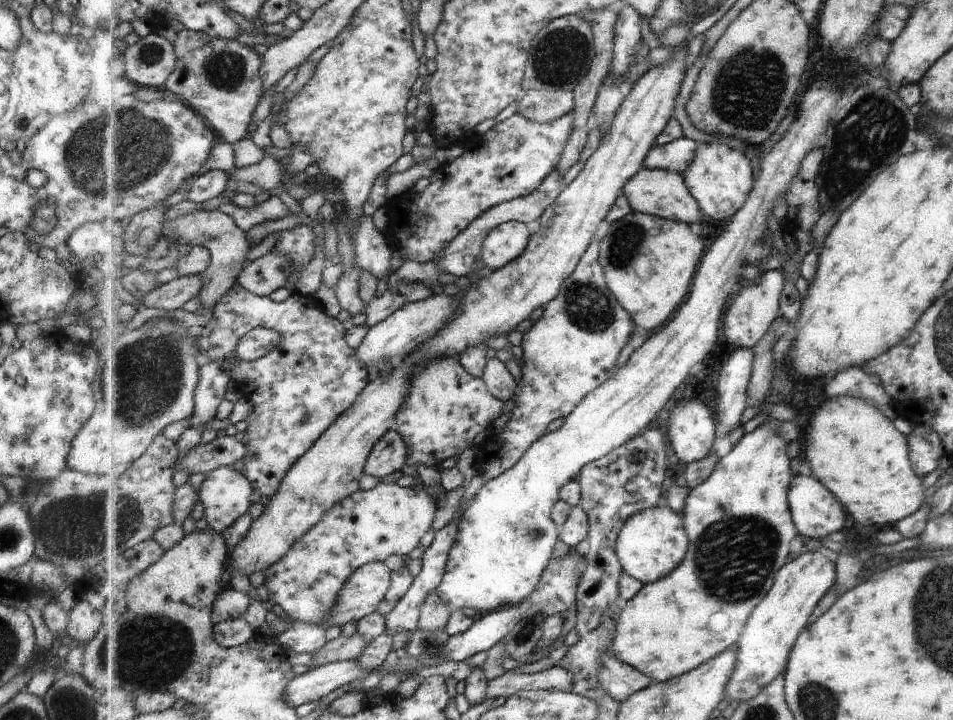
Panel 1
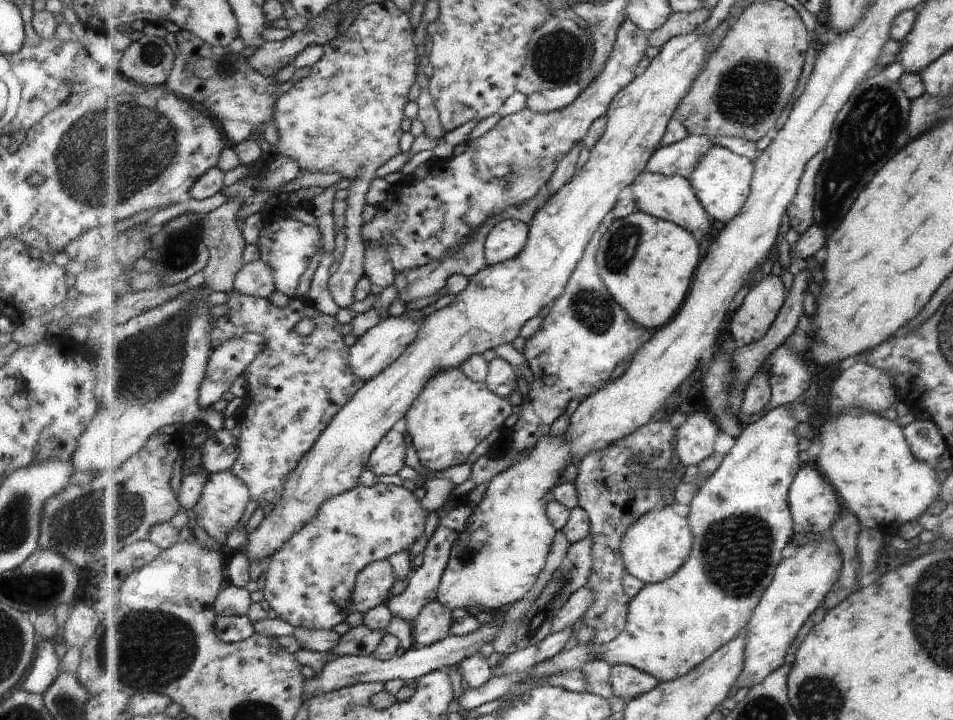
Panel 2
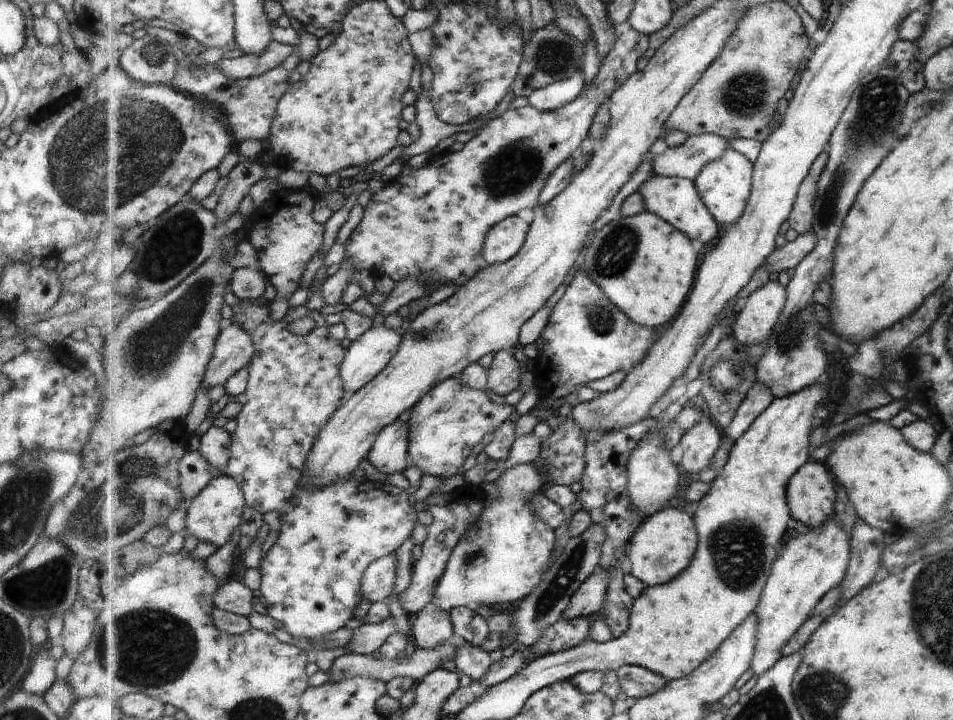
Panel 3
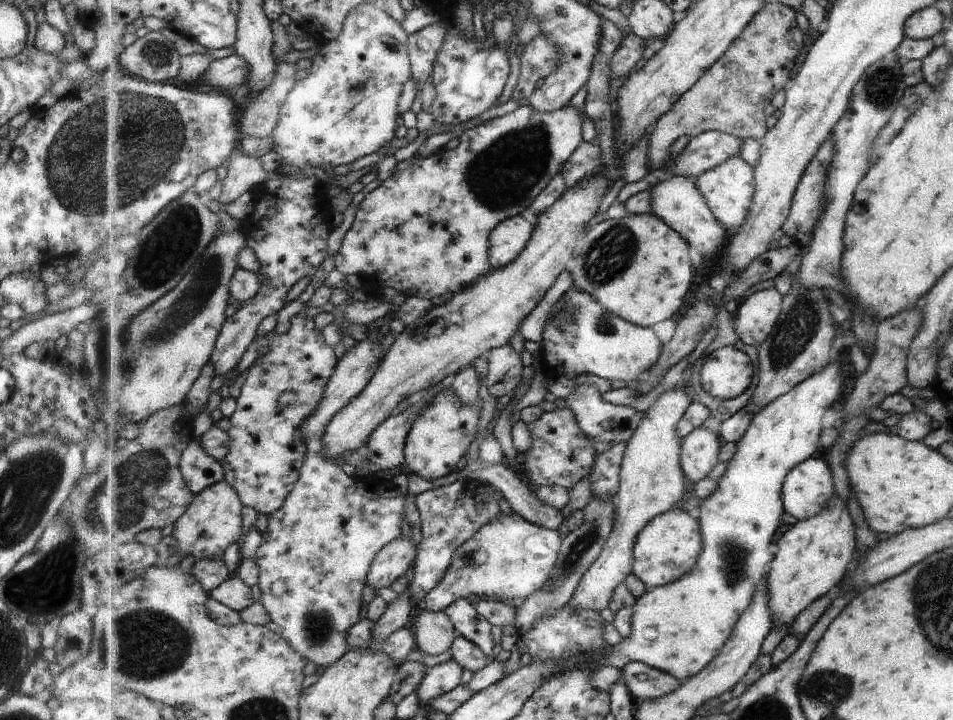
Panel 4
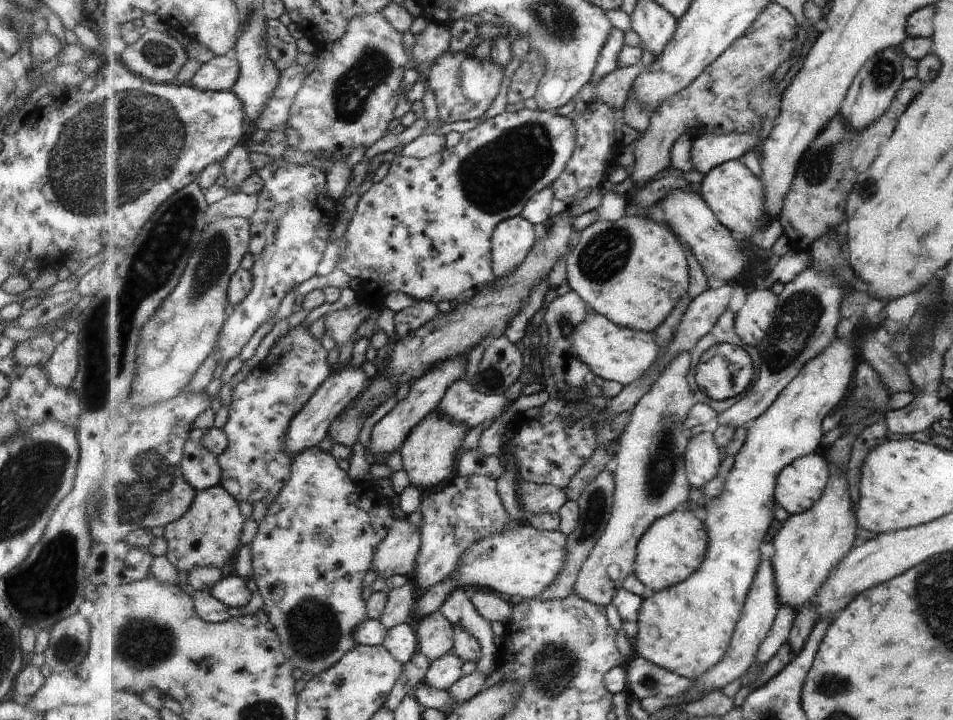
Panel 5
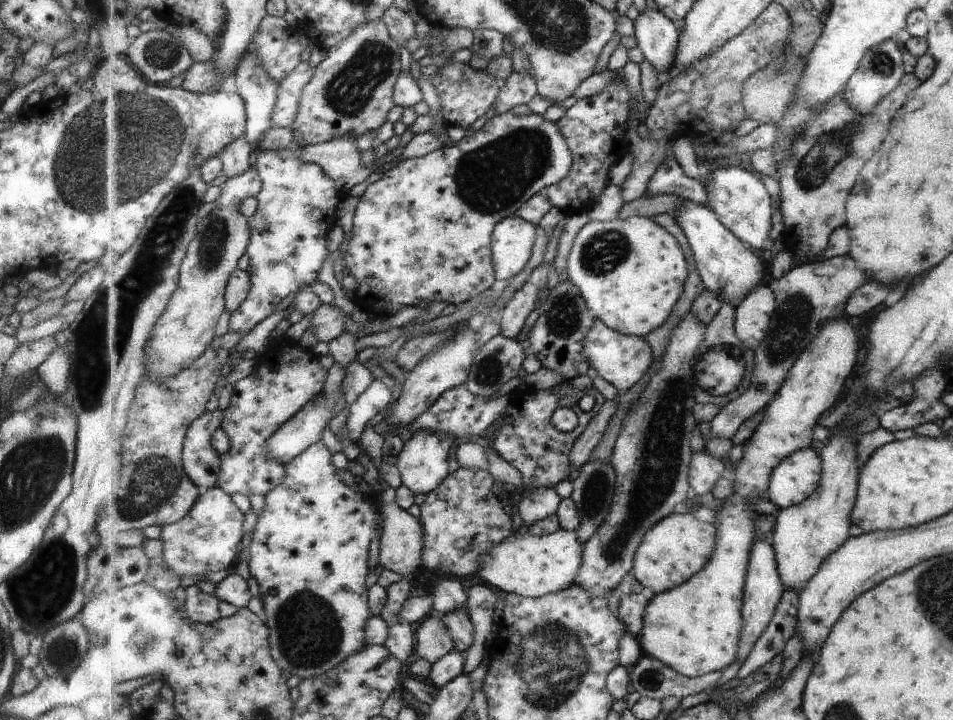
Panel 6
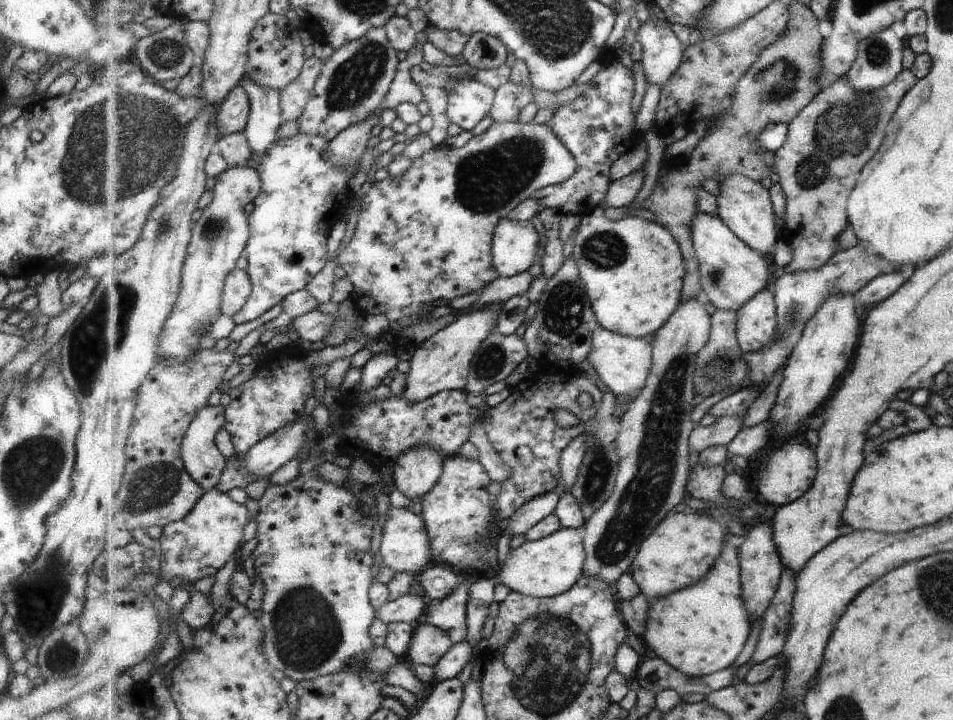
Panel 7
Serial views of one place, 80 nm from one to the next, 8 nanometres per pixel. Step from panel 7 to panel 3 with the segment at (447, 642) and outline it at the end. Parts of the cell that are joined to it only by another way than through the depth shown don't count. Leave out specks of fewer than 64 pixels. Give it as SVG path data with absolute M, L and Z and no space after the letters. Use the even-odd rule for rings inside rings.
M431 601L417 616L412 626L410 633L416 647L422 649L433 648L434 646L441 646L451 640L451 636L455 634L454 624L450 611L439 608L433 601Z

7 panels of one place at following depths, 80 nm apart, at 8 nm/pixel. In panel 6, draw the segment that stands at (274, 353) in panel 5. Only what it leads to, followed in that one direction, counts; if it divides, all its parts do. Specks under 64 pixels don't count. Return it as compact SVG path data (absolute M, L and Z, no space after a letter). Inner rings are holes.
M287 340L280 343L273 341L268 345L268 349L274 352L274 356L256 360L252 373L234 384L229 406L224 410L221 428L229 435L230 447L225 454L220 455L222 463L219 482L216 486L229 494L266 496L285 480L288 466L285 462L281 462L281 459L272 457L270 441L280 432L281 427L302 409L304 404L325 388L325 382L327 382L327 369L319 365L319 355L312 349Z

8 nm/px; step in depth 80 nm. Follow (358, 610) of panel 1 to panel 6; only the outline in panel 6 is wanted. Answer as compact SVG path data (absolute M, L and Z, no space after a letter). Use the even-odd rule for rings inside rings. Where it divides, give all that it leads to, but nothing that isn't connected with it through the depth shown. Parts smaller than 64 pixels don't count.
M389 488L387 494L378 498L379 511L384 519L383 534L381 534L378 550L379 563L390 571L402 574L404 577L413 574L422 564L424 550L424 526L418 517L413 517L403 510L396 502L396 490Z

